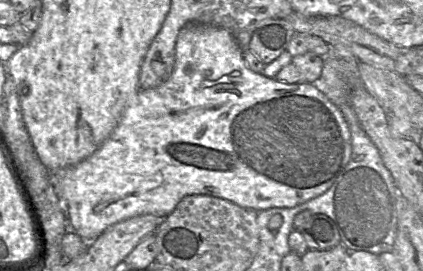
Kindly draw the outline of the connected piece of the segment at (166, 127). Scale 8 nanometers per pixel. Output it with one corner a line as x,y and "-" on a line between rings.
189,23
185,25
178,34
176,45
175,45
175,65
174,70
167,82
161,86
150,88
150,89
140,89
135,101
127,108
121,121
113,130
111,135
103,142
103,144
89,157
82,160
81,162
66,167
61,170
55,170
51,172
52,176
52,185
55,188
59,199
61,200
61,205
65,211
65,214
68,218
68,229
73,230
78,235
80,235
87,242
94,241
98,238
109,226
125,220
130,217
139,216
139,215
155,215
161,218
167,217
180,203
180,201
190,195
206,195
215,198
220,198
232,202
242,208
253,210
255,212
260,212
262,210
271,209
271,208
293,208
297,205
305,203
313,198
316,198
323,193
325,193
336,181
336,179
343,172
344,168
350,161
352,154
352,144
351,144
351,132
349,125
342,114
341,110
332,103
327,96
319,89
318,83
309,83
309,82
299,82
299,83
284,83
280,82
276,78
268,78
263,74
253,72
247,65
243,57
243,50
240,45
237,43
233,35
226,29
216,27
213,25
206,25
200,23

